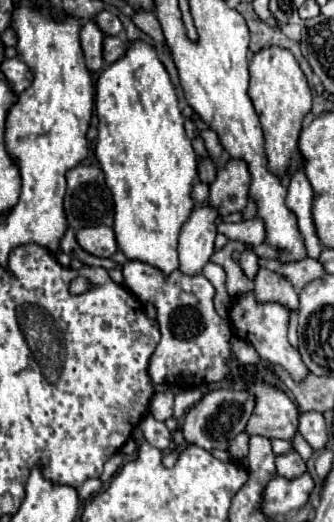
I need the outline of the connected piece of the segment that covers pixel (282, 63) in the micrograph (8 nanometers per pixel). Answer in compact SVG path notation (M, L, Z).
M268 47L260 53L252 55L252 61L248 65L250 69L250 89L248 95L254 103L256 115L260 119L264 139L266 139L266 157L268 157L268 169L282 177L288 173L288 169L296 163L302 167L302 157L294 157L298 149L298 137L302 131L302 119L312 107L310 87L306 83L306 77L296 63L294 55L280 47Z

